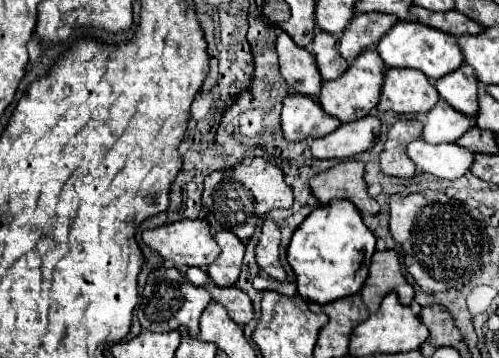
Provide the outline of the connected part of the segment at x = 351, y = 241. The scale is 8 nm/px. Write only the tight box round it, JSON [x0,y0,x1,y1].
[288,200,376,304]

